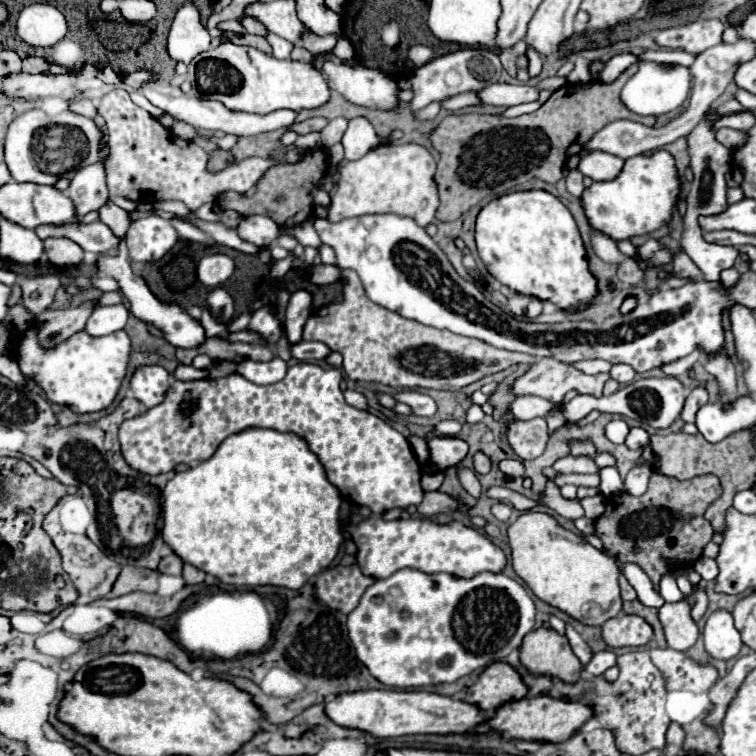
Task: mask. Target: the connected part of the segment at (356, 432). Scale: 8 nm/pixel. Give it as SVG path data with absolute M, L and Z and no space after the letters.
M304 362L290 366L284 380L268 386L252 384L250 380L246 380L236 372L216 380L192 380L192 382L176 380L168 388L164 400L158 406L148 408L144 414L128 418L120 424L118 436L122 444L122 456L130 468L142 474L158 476L170 472L178 464L194 464L198 460L208 460L224 438L244 428L252 428L252 426L274 428L280 432L296 432L298 436L302 436L308 442L310 450L324 464L328 480L340 490L340 494L350 504L368 506L374 516L380 516L382 512L392 508L406 510L408 506L418 506L424 498L424 492L420 492L422 468L408 440L378 416L346 404L344 394L340 390L340 382L342 382L342 372L338 368L324 370L316 364L304 364Z

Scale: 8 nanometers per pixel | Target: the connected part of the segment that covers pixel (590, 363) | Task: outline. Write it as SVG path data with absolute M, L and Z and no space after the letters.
M580 360L580 362L574 362L572 366L582 370L584 374L600 374L600 372L608 372L612 364L604 360Z

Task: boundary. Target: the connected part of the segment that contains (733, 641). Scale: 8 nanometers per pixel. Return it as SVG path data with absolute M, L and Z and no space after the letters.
M716 610L708 616L704 626L704 644L706 652L718 660L730 660L738 656L742 648L740 632L734 626L734 618L728 610Z

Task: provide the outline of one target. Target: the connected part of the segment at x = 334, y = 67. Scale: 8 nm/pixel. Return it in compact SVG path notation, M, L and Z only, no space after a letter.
M326 60L322 64L322 74L326 76L330 90L336 90L354 104L366 108L394 108L398 102L398 84L380 70Z

